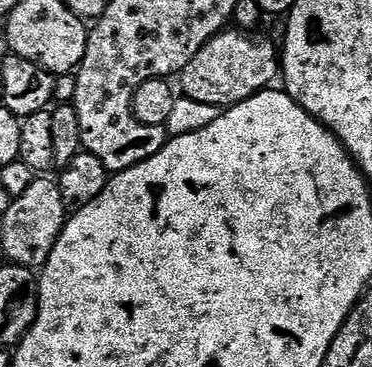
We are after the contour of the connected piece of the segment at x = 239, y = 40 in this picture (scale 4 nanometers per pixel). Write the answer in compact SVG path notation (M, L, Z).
M229 31L216 32L186 61L179 73L182 97L214 106L228 106L268 89L272 85L269 83L278 79L279 52L276 47L272 48L265 40L252 40L248 31Z

